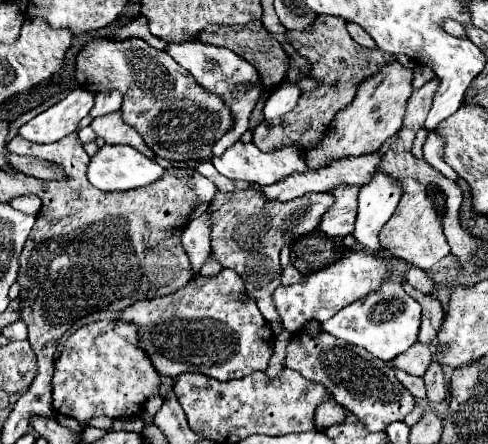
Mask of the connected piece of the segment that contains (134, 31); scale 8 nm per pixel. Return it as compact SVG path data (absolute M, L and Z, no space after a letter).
M142 16L134 18L134 20L128 22L124 28L118 30L116 40L128 40L128 38L142 38L142 40L146 40L150 46L154 46L154 48L158 48L158 50L164 50L164 48L168 46L166 42L162 42L160 38L156 38L156 36L150 34L148 22L146 22L146 18L142 18Z

